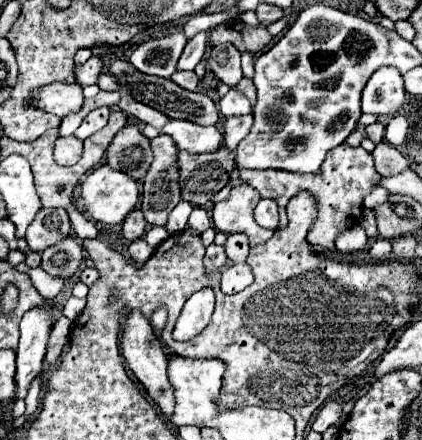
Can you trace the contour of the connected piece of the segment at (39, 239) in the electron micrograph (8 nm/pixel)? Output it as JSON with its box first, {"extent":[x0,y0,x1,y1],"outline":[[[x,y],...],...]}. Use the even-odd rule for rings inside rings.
{"extent":[27,208,71,252],"outline":[[[41,208],[35,220],[27,228],[27,244],[33,252],[43,252],[45,248],[67,238],[71,232],[71,222],[61,208]]]}

